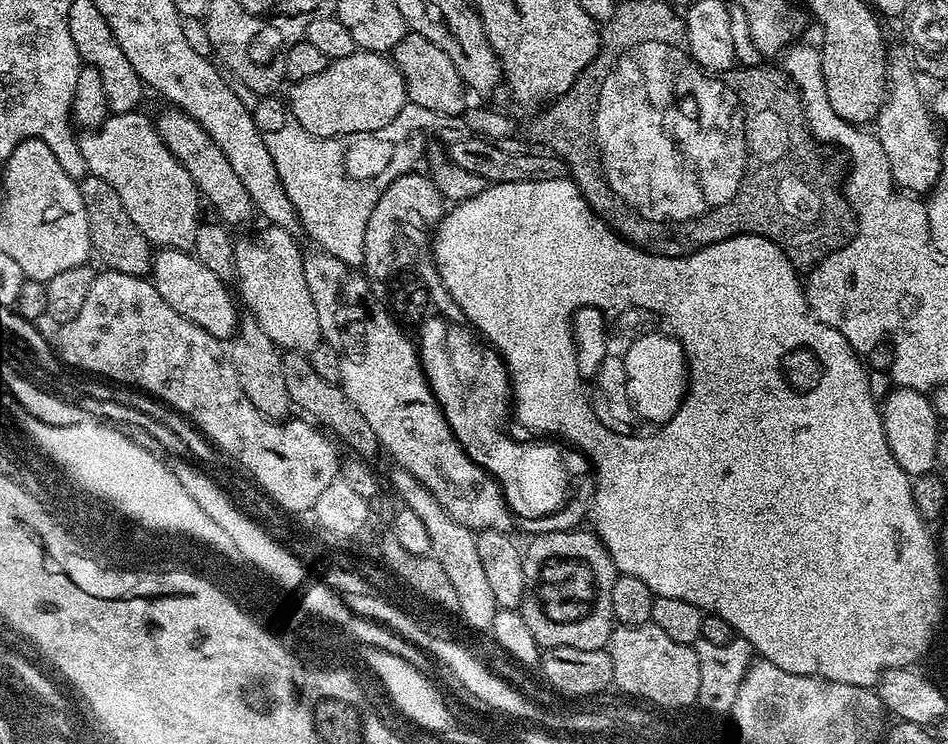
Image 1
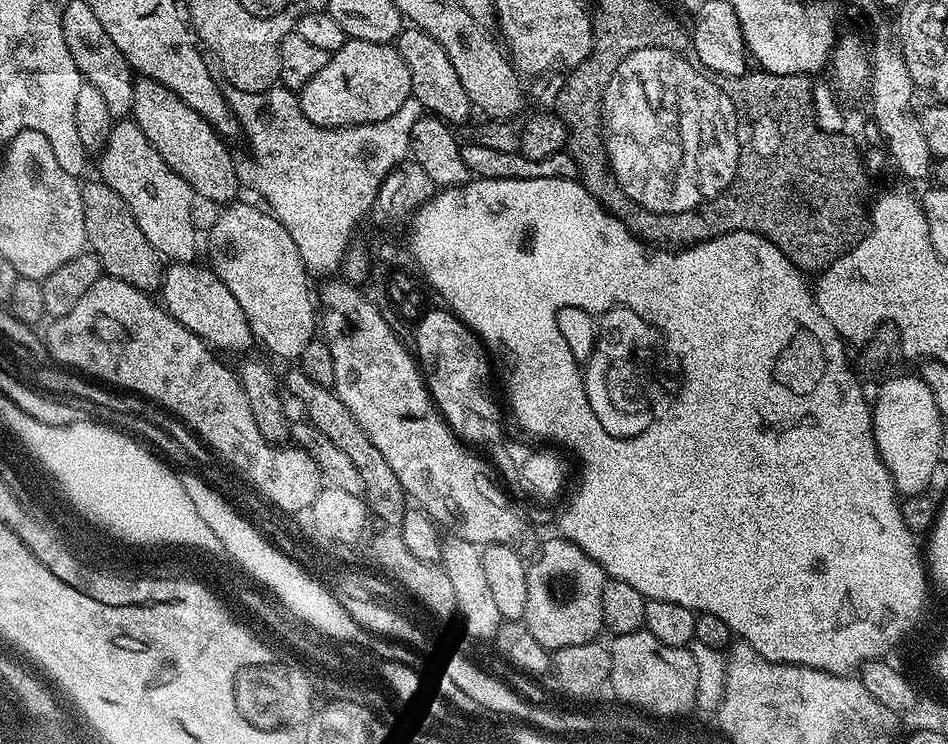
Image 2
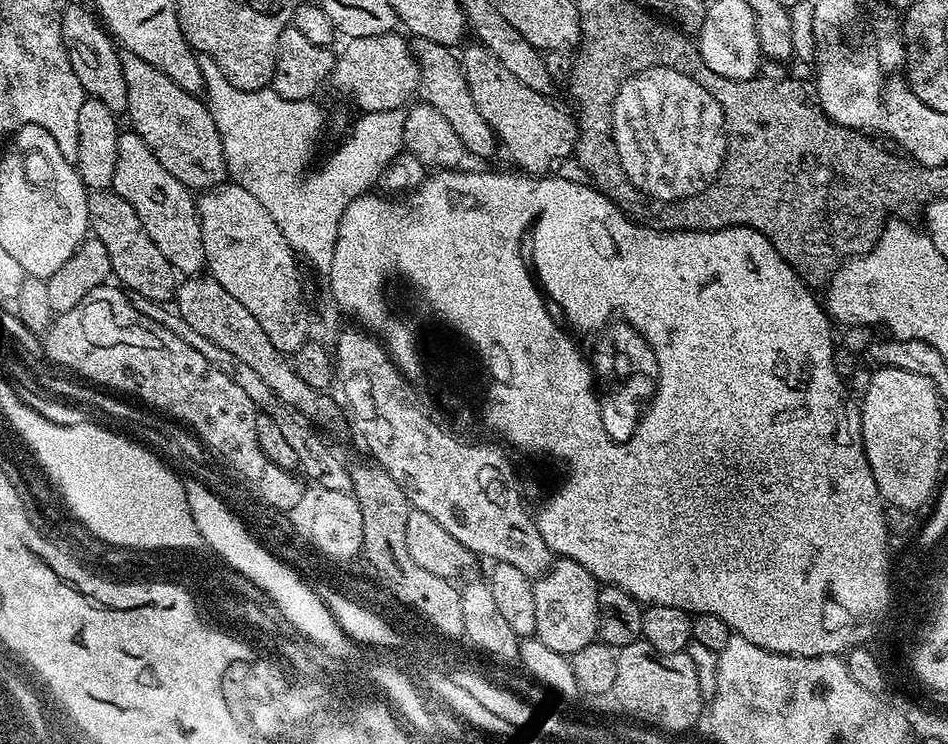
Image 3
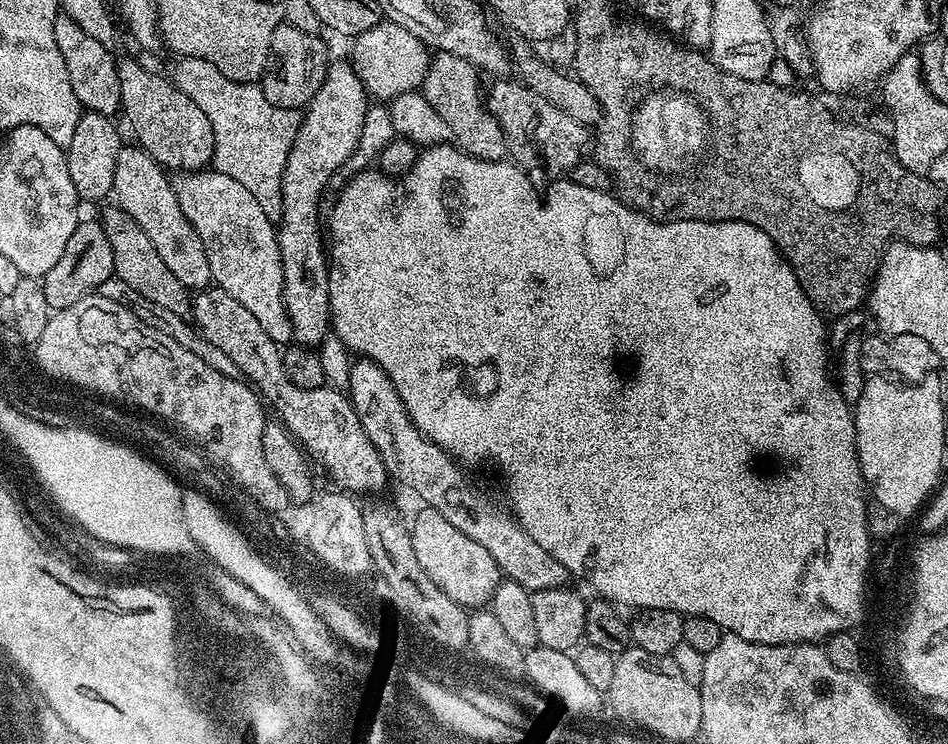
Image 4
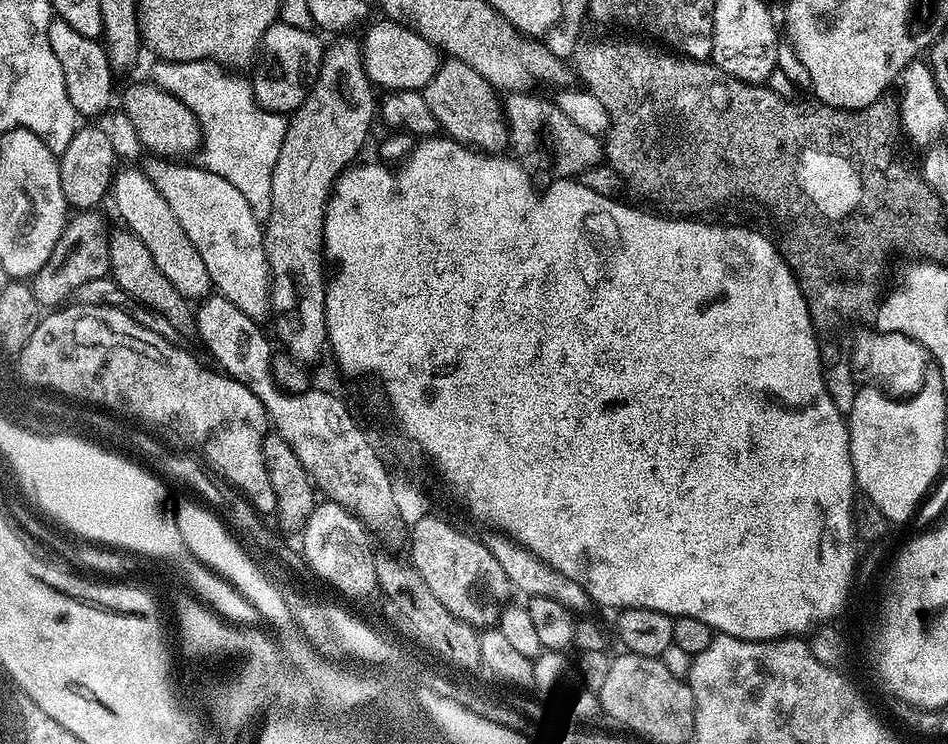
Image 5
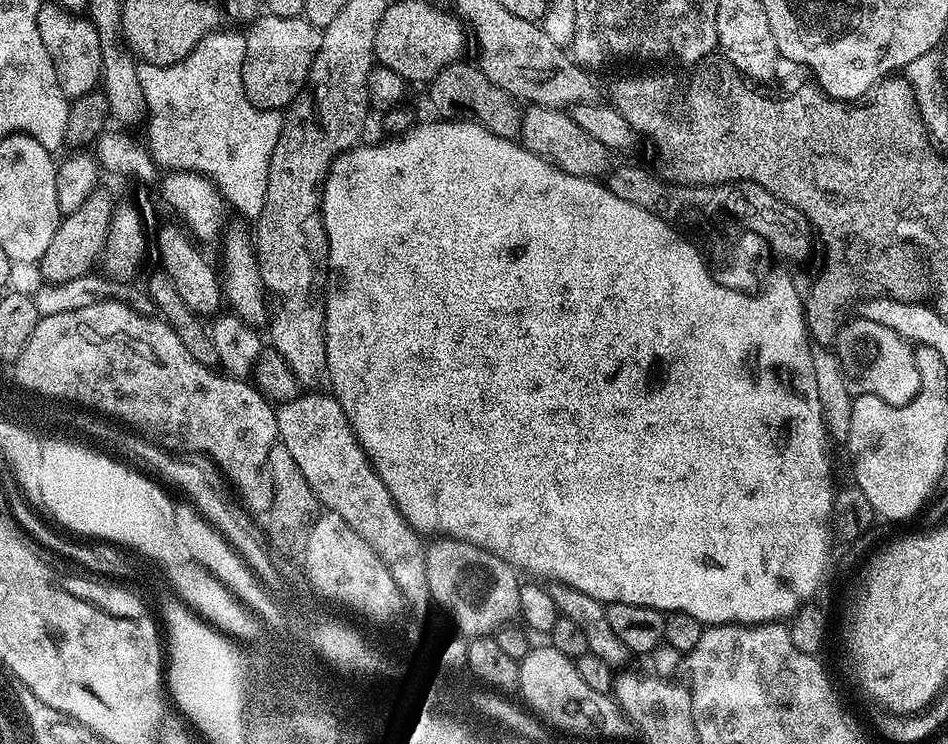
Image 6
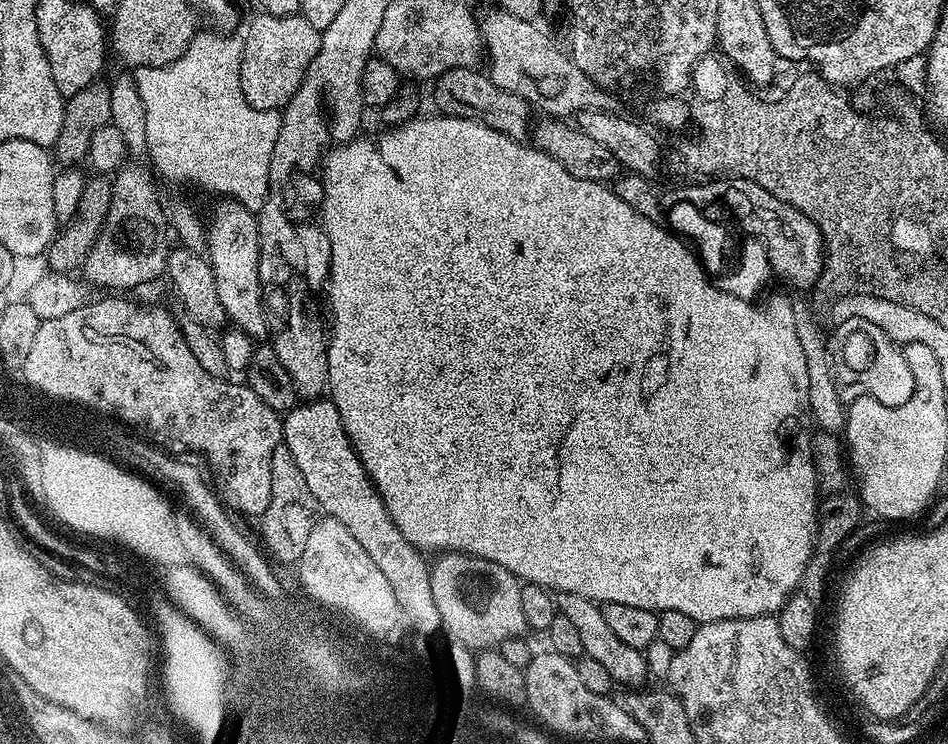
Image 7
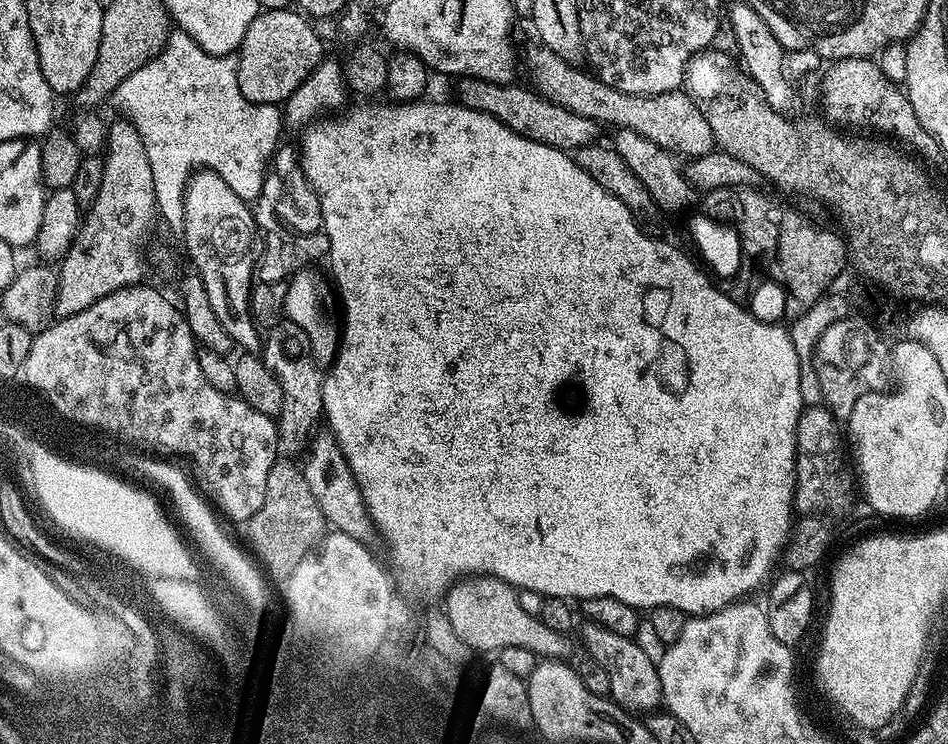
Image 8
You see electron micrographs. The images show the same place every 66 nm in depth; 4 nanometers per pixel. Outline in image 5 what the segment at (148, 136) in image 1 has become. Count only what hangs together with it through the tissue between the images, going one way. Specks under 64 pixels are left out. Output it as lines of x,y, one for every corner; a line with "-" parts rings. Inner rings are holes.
139,167
128,168
117,171
114,177
114,196
116,192
116,208
120,211
120,216
125,220
127,231
133,232
135,236
139,236
142,242
146,242
146,250
150,250
150,258
154,258
154,266
158,266
162,270
162,274
166,274
166,278
170,278
174,290
178,290
178,294
182,294
190,302
200,302
205,298
213,295
212,279
210,273
206,270
206,265
202,263
202,254
198,254
198,250
194,250
194,242
190,242
190,238
186,238
186,230
182,230
182,226
178,226
178,218
174,214
174,210
170,210
170,202
166,202
166,198
162,198
162,194
158,194
158,190
154,186
154,182
150,182
148,175

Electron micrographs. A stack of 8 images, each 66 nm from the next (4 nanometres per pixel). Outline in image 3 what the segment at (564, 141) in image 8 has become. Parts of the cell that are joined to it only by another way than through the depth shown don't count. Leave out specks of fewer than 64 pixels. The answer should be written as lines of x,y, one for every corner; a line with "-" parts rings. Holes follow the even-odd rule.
421,36
411,41
410,47
420,71
419,99
423,103
434,106
434,110
439,110
445,116
446,122
454,126
454,131
458,134
458,138
462,138
462,146
469,157
492,156
496,148
498,152
496,133
492,131
486,118
478,114
478,106
474,106
474,98
470,98
470,86
466,86
464,69
460,66
457,53
447,44
430,42

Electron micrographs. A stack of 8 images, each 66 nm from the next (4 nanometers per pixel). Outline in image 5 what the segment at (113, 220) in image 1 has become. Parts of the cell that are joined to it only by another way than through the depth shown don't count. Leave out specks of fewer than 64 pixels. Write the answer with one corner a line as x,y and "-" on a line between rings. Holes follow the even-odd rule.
113,231
108,237
108,257
110,258
110,276
116,280
122,290
129,293
133,301
143,301
158,314
162,314
181,337
197,335
196,308
186,297
178,294
170,278
166,278
166,274
162,274
162,270
154,266
154,258
150,258
150,250
146,250
146,242
142,242
133,232

